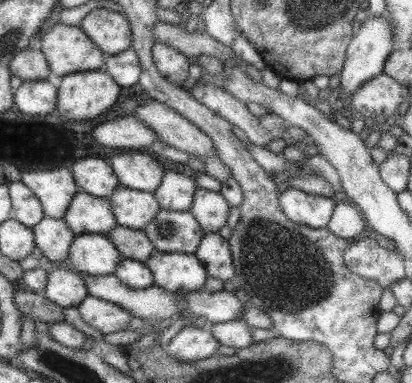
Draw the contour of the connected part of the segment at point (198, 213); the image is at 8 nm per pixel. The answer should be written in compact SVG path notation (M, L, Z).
M197 188L189 211L206 234L216 233L225 225L230 207L218 192Z

